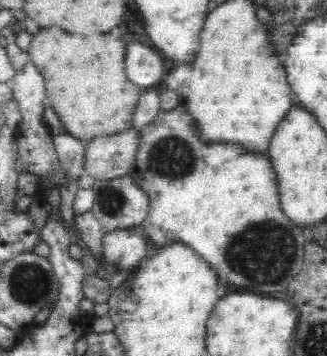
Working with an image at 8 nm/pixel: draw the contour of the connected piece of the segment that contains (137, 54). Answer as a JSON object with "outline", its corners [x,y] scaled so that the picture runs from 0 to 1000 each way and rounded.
{"outline":[[[425,115],[382,121],[382,216],[407,239],[431,250],[489,239],[508,205],[486,149],[465,126],[431,126]]]}

